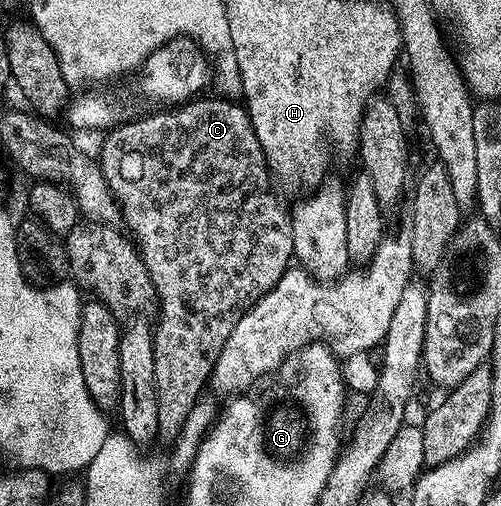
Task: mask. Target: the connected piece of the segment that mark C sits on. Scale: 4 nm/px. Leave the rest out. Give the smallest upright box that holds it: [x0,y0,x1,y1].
[102,97,294,442]

